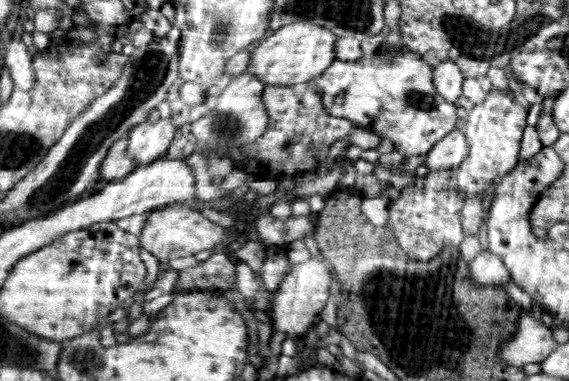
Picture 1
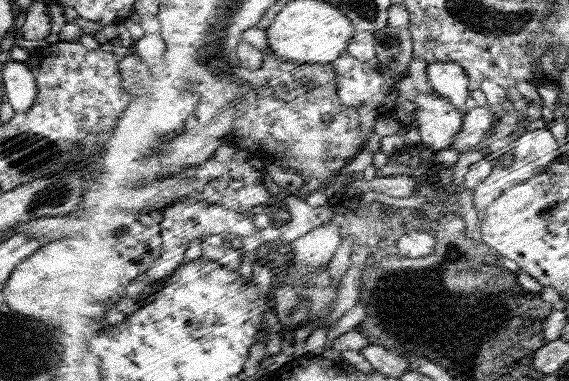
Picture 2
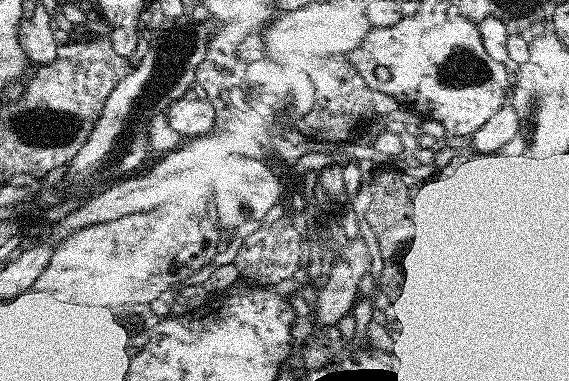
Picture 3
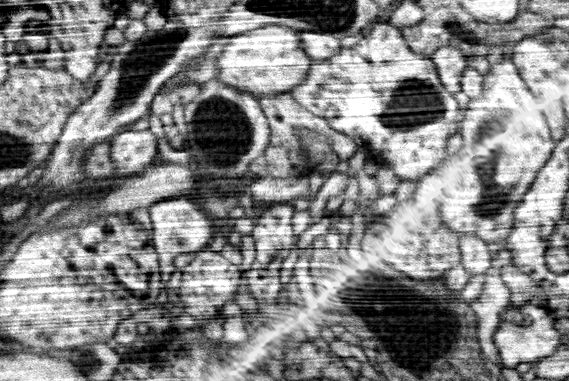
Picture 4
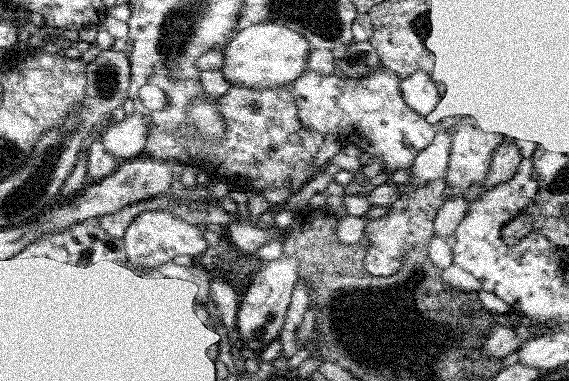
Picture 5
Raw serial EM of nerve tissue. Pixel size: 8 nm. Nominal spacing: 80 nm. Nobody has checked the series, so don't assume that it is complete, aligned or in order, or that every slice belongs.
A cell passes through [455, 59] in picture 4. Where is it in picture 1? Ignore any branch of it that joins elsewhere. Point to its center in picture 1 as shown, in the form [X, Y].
[448, 80]

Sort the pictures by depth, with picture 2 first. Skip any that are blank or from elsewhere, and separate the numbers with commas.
2, 5, 1, 3, 4

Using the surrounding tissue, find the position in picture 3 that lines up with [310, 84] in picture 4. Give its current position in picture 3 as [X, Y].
[361, 50]

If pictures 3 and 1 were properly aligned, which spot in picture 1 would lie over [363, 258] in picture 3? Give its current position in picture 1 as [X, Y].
[316, 288]

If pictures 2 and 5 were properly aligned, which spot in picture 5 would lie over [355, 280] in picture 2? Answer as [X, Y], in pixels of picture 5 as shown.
[321, 299]

